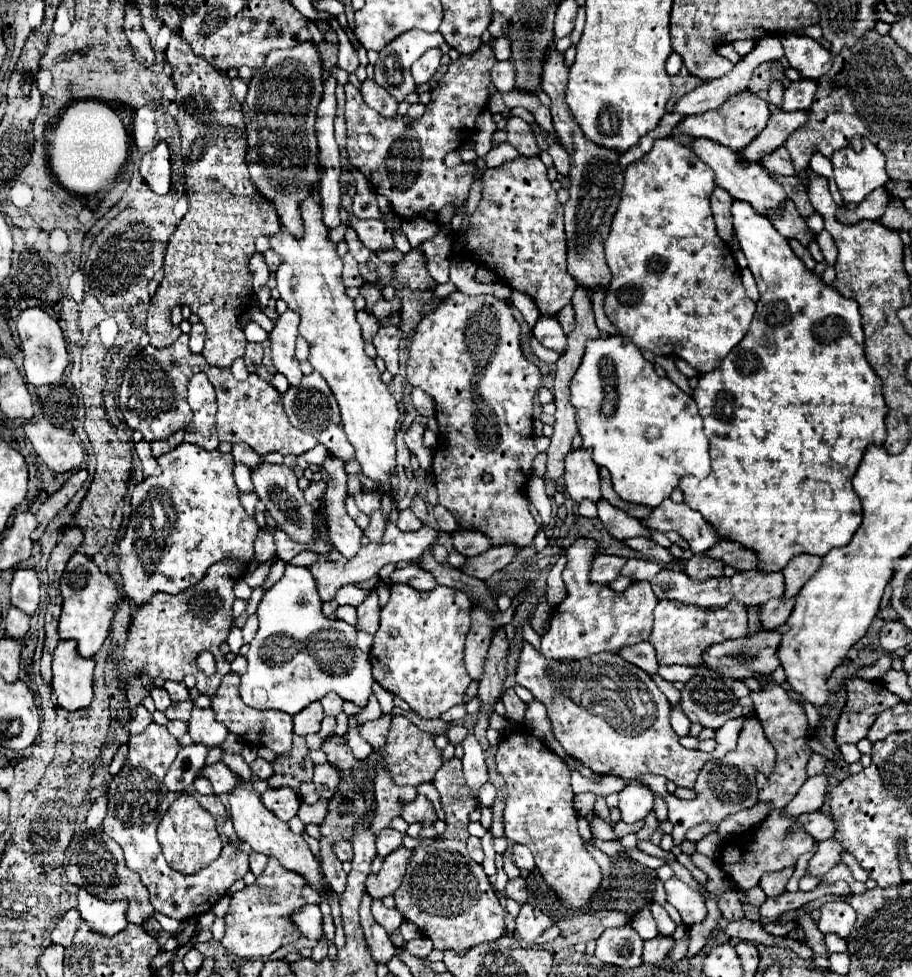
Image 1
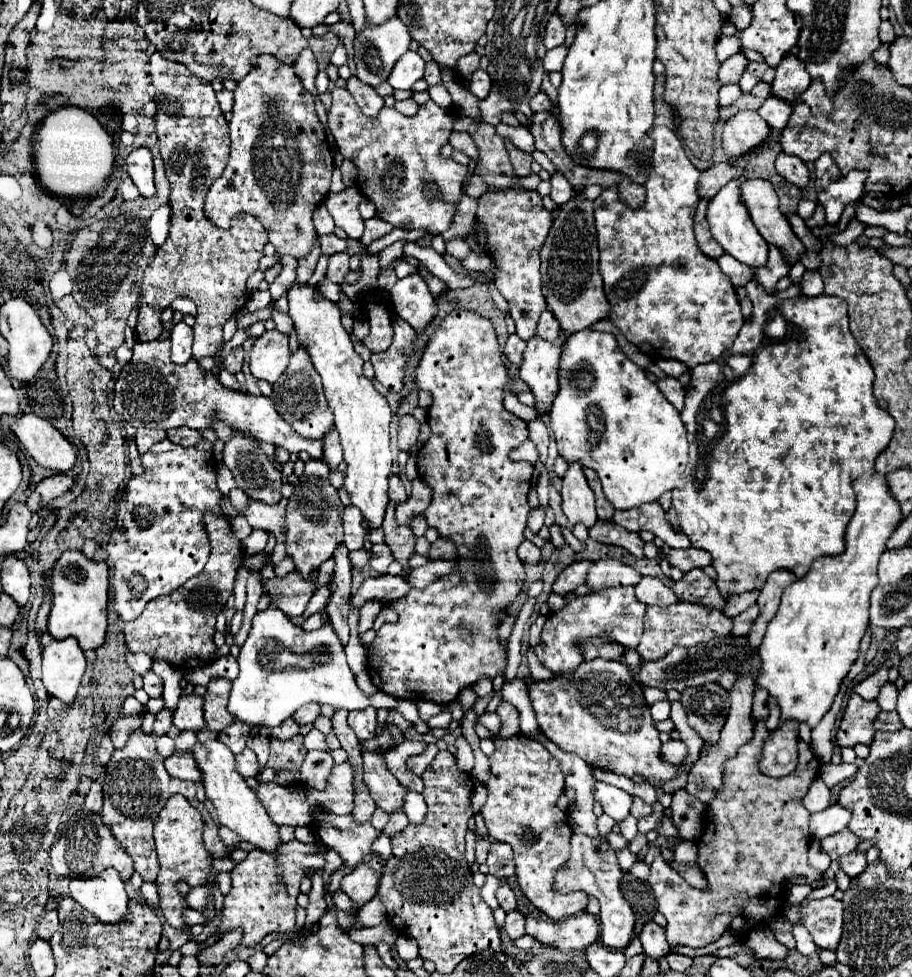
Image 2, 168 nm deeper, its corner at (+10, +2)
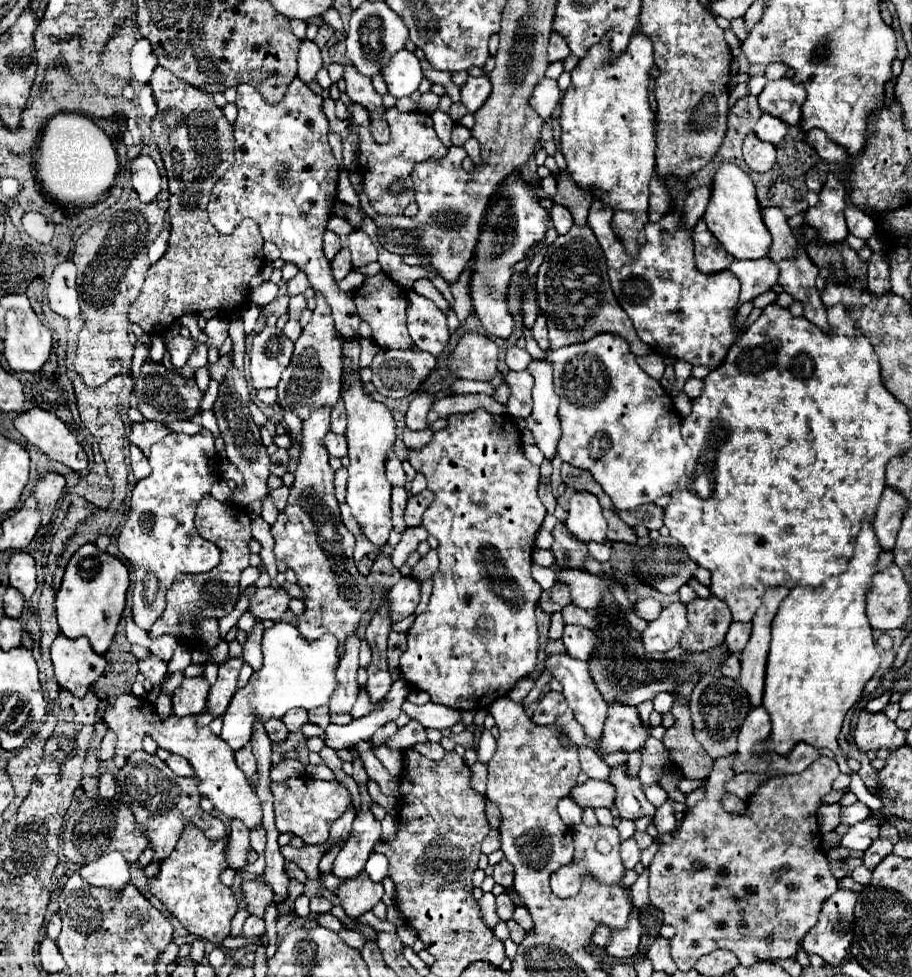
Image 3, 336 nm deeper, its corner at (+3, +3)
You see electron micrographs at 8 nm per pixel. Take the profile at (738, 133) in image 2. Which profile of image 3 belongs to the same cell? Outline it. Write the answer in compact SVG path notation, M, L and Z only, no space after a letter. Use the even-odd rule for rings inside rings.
M749 133L743 141L743 159L755 173L765 173L775 165L775 147L763 143L755 133Z

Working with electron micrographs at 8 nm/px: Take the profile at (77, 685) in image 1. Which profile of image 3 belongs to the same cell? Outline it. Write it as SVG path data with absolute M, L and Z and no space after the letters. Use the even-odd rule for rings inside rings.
M59 635L51 647L51 661L59 685L77 697L85 697L87 689L105 671L105 657L97 655L89 639L69 639Z

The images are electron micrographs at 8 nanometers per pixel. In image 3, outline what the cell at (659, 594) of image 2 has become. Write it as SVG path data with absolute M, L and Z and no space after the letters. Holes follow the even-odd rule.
M641 599L635 603L635 613L645 619L645 621L651 621L651 619L657 619L657 615L661 613L661 605L655 601L655 599Z

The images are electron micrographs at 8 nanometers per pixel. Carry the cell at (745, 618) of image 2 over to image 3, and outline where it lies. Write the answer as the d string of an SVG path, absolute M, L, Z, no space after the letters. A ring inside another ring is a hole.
M731 623L725 637L725 645L729 647L731 653L741 653L749 641L749 635L751 635L751 623Z

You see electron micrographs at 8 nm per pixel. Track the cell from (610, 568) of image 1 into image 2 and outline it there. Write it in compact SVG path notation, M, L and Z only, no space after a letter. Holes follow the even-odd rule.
M580 560L580 562L572 562L570 566L566 566L554 582L554 592L564 596L566 592L572 592L578 586L582 586L586 582L586 572L590 570L590 564L592 564L590 560Z

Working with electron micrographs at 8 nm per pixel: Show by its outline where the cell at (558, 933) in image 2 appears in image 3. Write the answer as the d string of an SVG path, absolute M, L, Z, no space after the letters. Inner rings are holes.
M517 905L517 907L515 907L515 911L513 911L513 919L515 919L515 921L517 921L525 931L531 931L533 921L531 921L531 915L527 913L527 909L525 909L525 907Z

